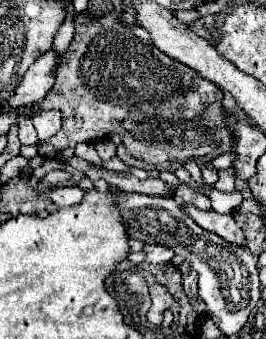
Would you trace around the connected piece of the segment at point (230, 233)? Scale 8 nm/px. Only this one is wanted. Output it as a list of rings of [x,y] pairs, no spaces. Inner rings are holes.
[[[186,203],[182,209],[184,209],[200,227],[206,227],[206,231],[212,231],[212,233],[216,233],[216,235],[222,235],[222,239],[226,239],[228,243],[244,245],[244,233],[242,233],[242,229],[236,225],[232,213],[216,213],[214,209],[210,209],[210,211],[198,211],[198,207],[194,207],[194,203]]]

